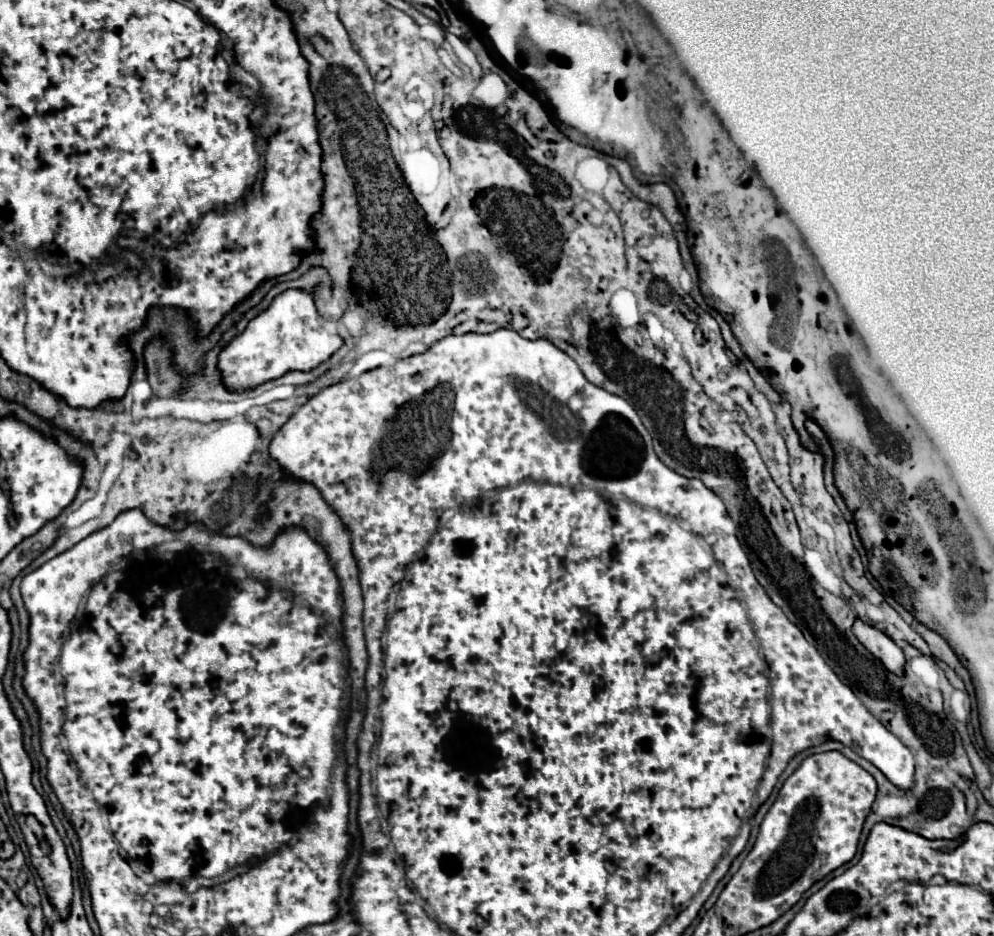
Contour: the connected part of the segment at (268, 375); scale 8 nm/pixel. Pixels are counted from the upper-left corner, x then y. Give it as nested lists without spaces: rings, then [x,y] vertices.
[[[285,291],[267,311],[249,321],[245,333],[235,337],[219,355],[219,369],[227,389],[239,391],[257,387],[269,379],[285,375],[285,371],[299,369],[309,371],[327,361],[343,345],[339,335],[323,331],[323,323],[317,312],[314,299],[303,291]]]

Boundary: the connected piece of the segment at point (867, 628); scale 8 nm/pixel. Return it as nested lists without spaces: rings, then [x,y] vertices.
[[[859,619],[853,625],[853,633],[887,667],[887,671],[891,671],[897,677],[903,677],[903,673],[905,673],[905,653],[903,653],[901,647],[897,647],[885,633],[881,633],[879,629],[875,629],[871,625],[865,625]]]

